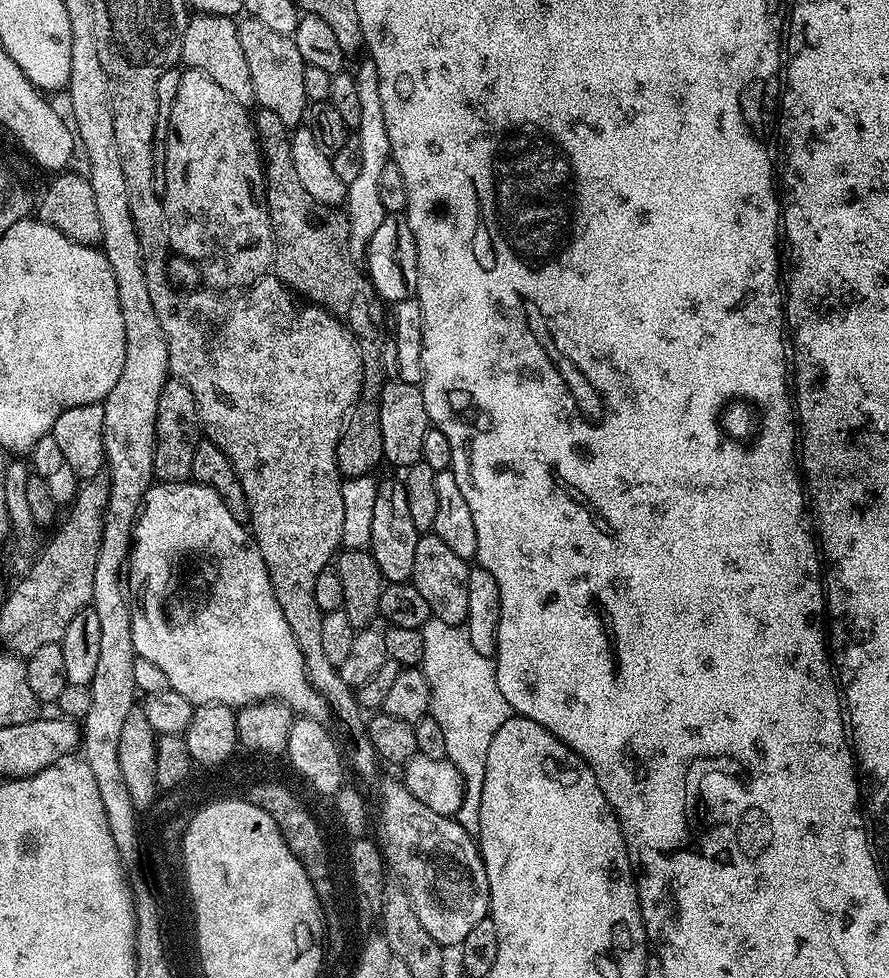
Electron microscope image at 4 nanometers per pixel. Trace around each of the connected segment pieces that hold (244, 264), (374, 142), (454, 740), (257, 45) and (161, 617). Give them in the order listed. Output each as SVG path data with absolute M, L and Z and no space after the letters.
M188 68L181 71L178 94L174 106L170 106L166 139L162 144L162 162L166 166L162 199L170 222L171 251L194 260L201 281L209 289L239 290L255 284L273 267L276 241L272 238L268 202L264 198L264 162L249 109L234 102L210 74Z
M364 58L357 68L354 68L356 85L358 86L358 99L362 106L362 122L354 130L358 142L362 146L362 170L354 182L347 184L348 199L346 201L346 215L348 217L348 253L353 258L360 258L368 251L370 238L374 238L374 230L382 226L385 210L382 198L378 194L378 182L382 169L392 154L390 134L386 130L386 118L382 114L382 94L378 86L378 66L370 58Z
M433 617L421 628L423 662L420 665L431 690L429 713L438 722L446 741L446 759L462 774L464 793L455 820L473 834L480 831L482 782L486 782L486 754L498 726L512 715L509 703L498 689L493 661L474 649L461 625L442 622Z
M244 18L238 24L238 42L242 42L242 54L246 54L246 66L250 66L256 104L278 114L288 129L295 129L305 119L310 103L306 98L305 63L295 39L268 29L263 22Z
M185 482L183 484L153 483L144 495L144 505L140 508L140 515L136 518L136 525L132 527L132 550L128 554L126 565L126 588L130 593L132 606L132 641L137 656L146 658L146 662L154 662L162 674L166 674L166 682L171 691L182 694L193 706L202 704L225 704L227 708L239 710L258 700L281 700L288 705L293 713L309 716L311 720L327 721L330 716L328 704L314 690L304 672L302 650L298 650L298 642L286 622L282 618L282 606L278 606L278 598L274 598L274 586L270 582L270 574L266 570L266 562L258 550L252 533L241 521L230 514L226 502L205 484Z

